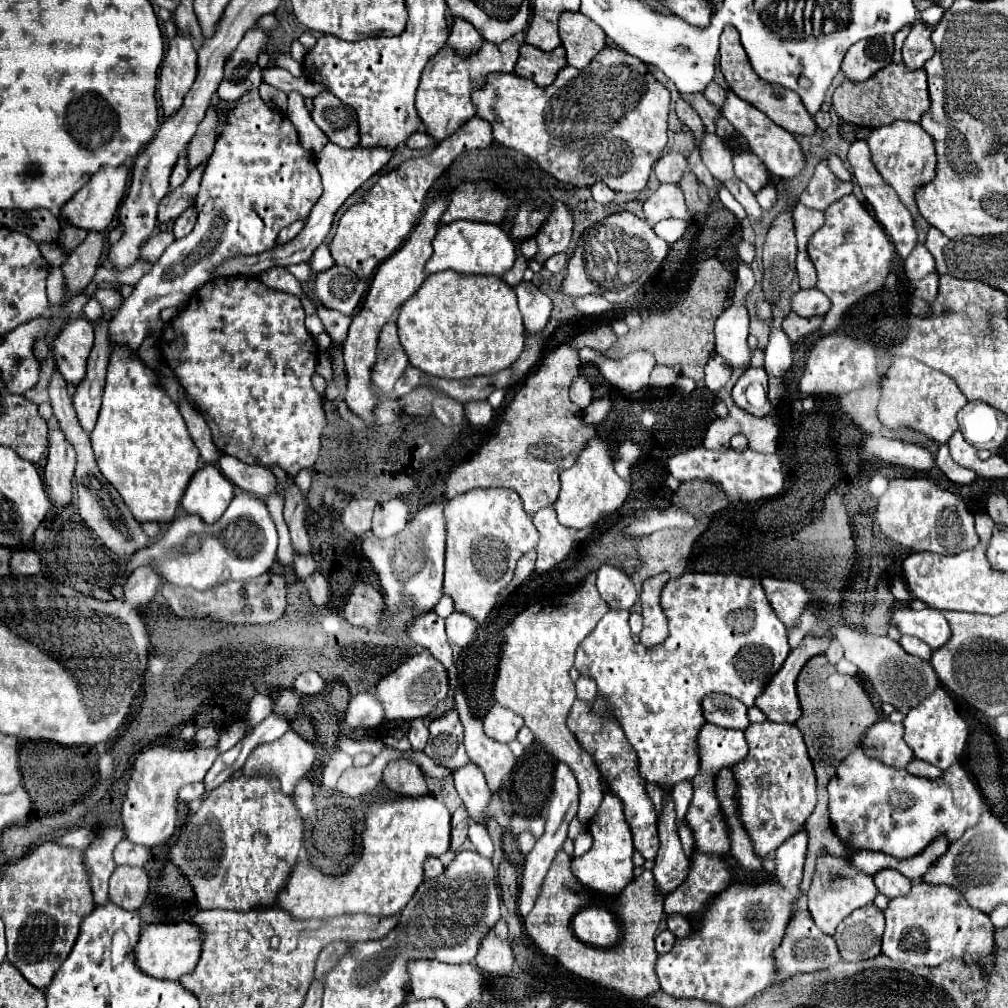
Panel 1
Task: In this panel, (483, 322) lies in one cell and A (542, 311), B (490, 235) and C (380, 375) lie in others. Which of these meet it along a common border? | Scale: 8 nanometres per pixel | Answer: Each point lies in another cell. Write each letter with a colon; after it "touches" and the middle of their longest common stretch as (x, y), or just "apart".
A: touches (519, 312)
B: touches (465, 274)
C: touches (400, 342)

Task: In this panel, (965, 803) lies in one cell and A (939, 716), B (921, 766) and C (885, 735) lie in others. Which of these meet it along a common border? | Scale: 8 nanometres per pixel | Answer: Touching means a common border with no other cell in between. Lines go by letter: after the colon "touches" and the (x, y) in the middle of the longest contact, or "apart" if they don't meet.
A: touches (952, 766)
B: touches (924, 776)
C: touches (880, 760)

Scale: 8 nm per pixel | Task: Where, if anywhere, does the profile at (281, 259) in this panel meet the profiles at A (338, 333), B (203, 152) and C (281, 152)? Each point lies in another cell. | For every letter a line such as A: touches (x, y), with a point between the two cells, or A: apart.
A: apart
B: apart
C: touches (238, 256)

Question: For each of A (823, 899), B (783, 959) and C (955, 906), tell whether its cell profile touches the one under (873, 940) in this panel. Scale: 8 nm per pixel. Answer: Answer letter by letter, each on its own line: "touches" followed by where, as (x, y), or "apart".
A: touches (848, 914)
B: touches (837, 947)
C: touches (883, 931)

